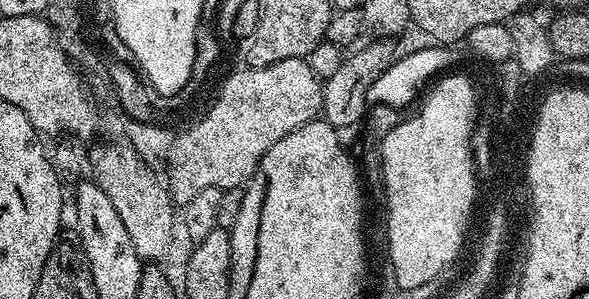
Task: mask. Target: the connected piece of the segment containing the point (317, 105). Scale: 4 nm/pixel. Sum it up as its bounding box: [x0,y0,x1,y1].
[167,58,323,204]

